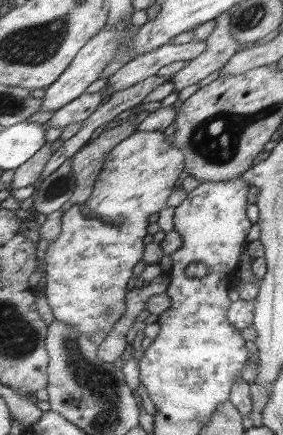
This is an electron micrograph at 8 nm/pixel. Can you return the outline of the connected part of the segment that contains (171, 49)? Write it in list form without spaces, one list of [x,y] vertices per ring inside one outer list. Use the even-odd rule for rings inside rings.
[[[198,40],[179,46],[175,46],[175,44],[160,46],[151,52],[131,58],[108,78],[108,83],[103,89],[110,89],[113,93],[125,90],[139,84],[143,79],[157,75],[161,68],[169,66],[173,62],[187,62],[197,58],[205,49],[206,42]]]

